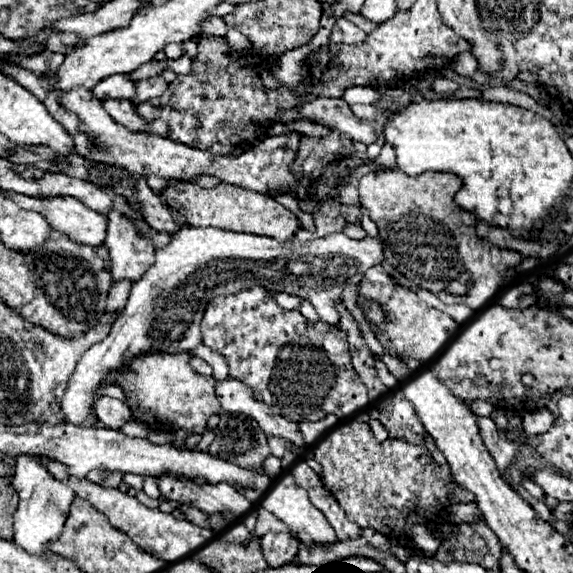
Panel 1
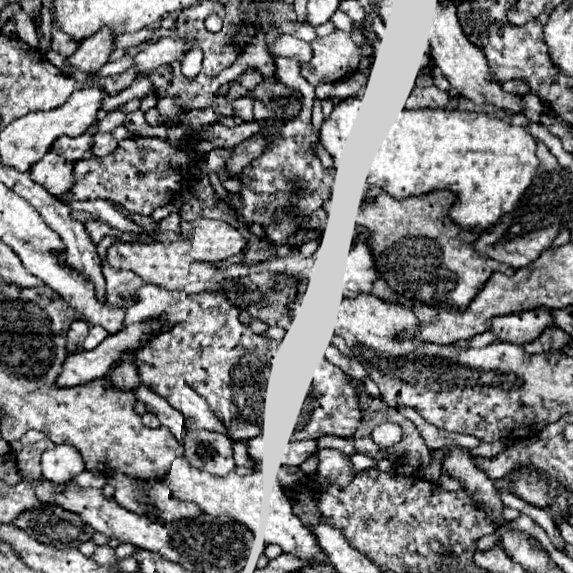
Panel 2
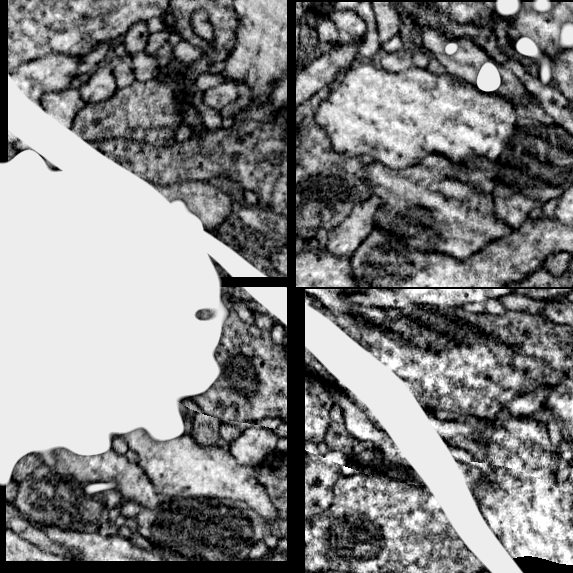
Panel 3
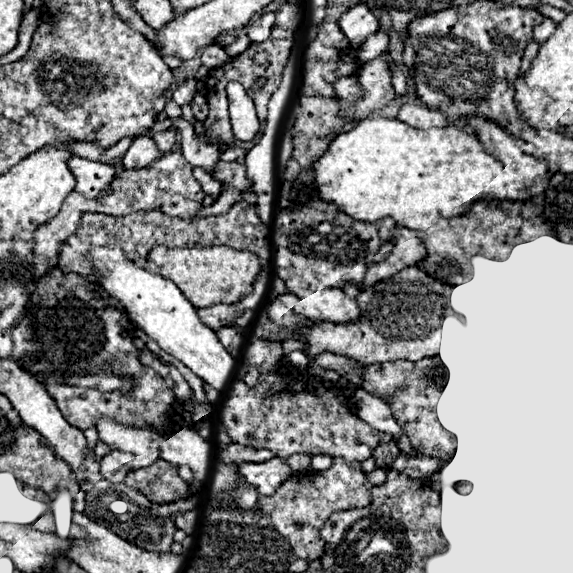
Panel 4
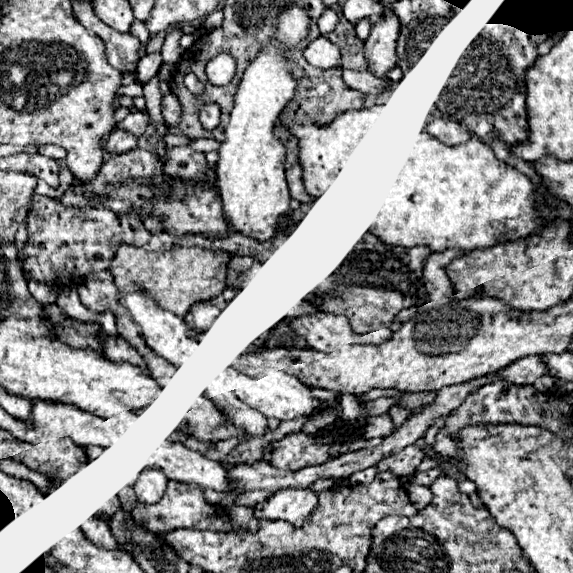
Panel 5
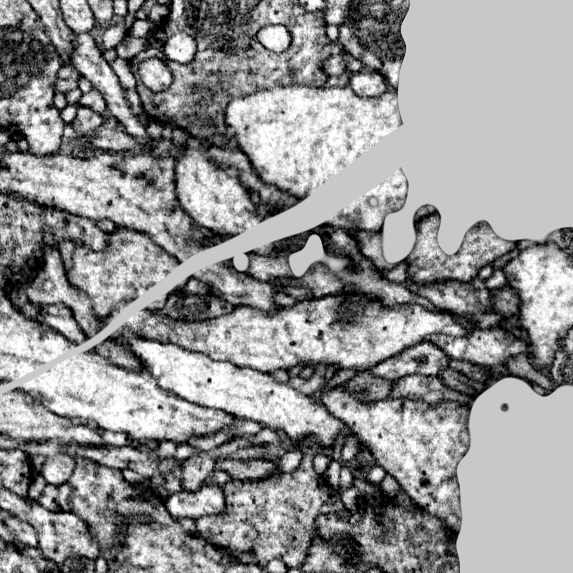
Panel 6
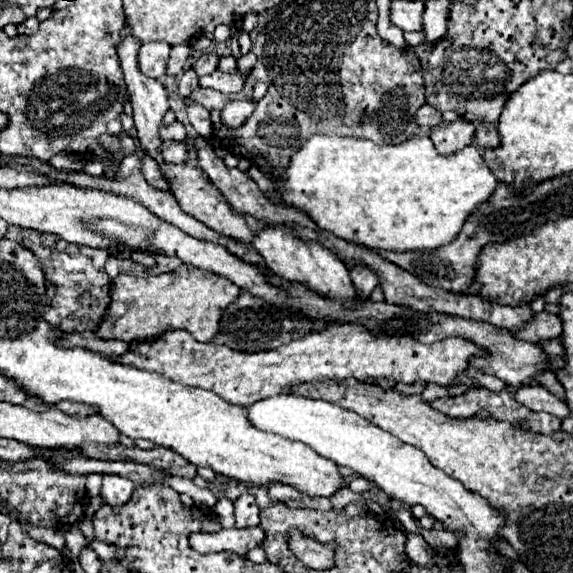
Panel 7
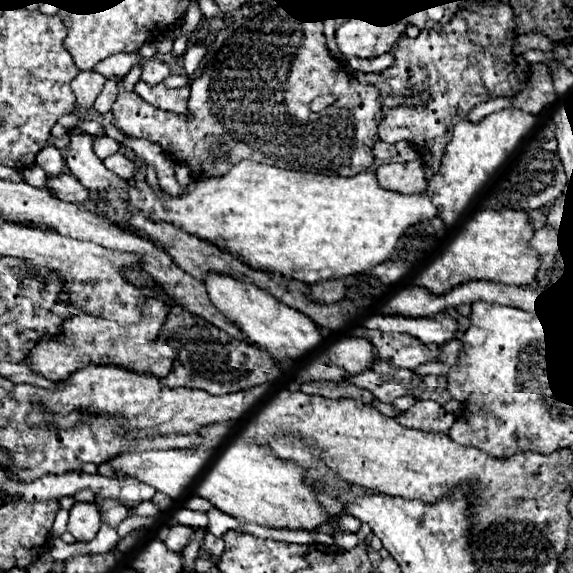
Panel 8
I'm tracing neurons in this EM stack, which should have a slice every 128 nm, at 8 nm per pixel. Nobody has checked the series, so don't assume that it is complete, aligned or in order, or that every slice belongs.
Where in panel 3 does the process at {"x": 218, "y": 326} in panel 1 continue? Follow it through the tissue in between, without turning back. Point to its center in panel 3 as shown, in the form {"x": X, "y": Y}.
{"x": 231, "y": 371}

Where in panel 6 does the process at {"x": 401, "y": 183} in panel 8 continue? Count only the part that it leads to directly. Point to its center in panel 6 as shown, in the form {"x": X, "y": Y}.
{"x": 367, "y": 84}

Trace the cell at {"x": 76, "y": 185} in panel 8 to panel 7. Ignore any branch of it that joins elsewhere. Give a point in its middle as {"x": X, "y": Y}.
{"x": 151, "y": 172}

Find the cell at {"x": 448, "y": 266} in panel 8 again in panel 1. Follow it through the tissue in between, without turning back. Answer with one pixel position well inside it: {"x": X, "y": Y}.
{"x": 435, "y": 243}

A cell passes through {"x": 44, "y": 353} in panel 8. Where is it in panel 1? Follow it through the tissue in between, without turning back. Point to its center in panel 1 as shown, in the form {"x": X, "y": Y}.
{"x": 227, "y": 207}

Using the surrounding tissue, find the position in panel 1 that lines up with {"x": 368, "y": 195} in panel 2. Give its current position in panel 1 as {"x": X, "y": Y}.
{"x": 391, "y": 178}

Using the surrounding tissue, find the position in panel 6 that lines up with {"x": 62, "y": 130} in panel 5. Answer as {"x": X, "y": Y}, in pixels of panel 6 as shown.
{"x": 20, "y": 117}

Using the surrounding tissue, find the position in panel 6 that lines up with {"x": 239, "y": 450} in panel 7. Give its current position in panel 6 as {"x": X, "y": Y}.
{"x": 181, "y": 424}

